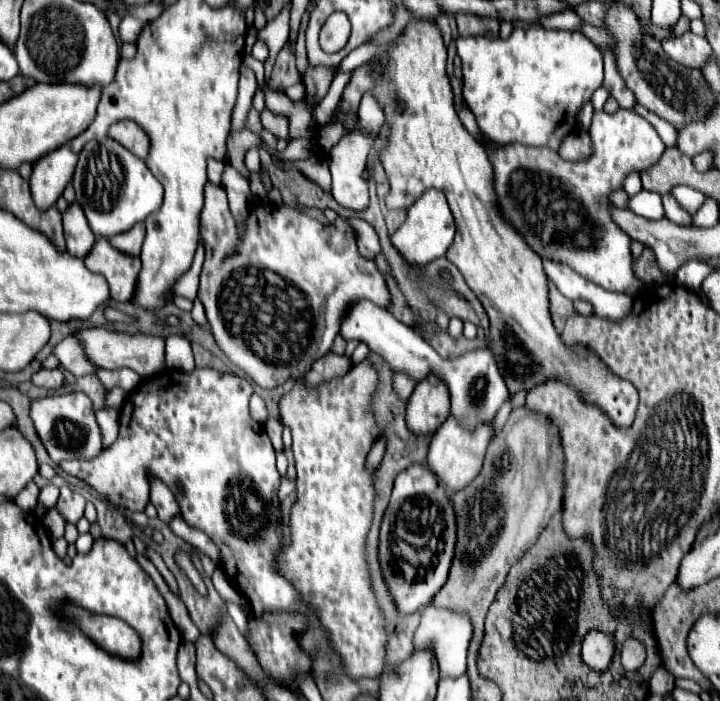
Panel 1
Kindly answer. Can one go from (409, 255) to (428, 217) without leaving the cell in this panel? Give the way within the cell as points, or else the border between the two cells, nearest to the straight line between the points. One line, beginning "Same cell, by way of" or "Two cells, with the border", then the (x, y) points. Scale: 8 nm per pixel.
Same cell, by way of (429, 231)

